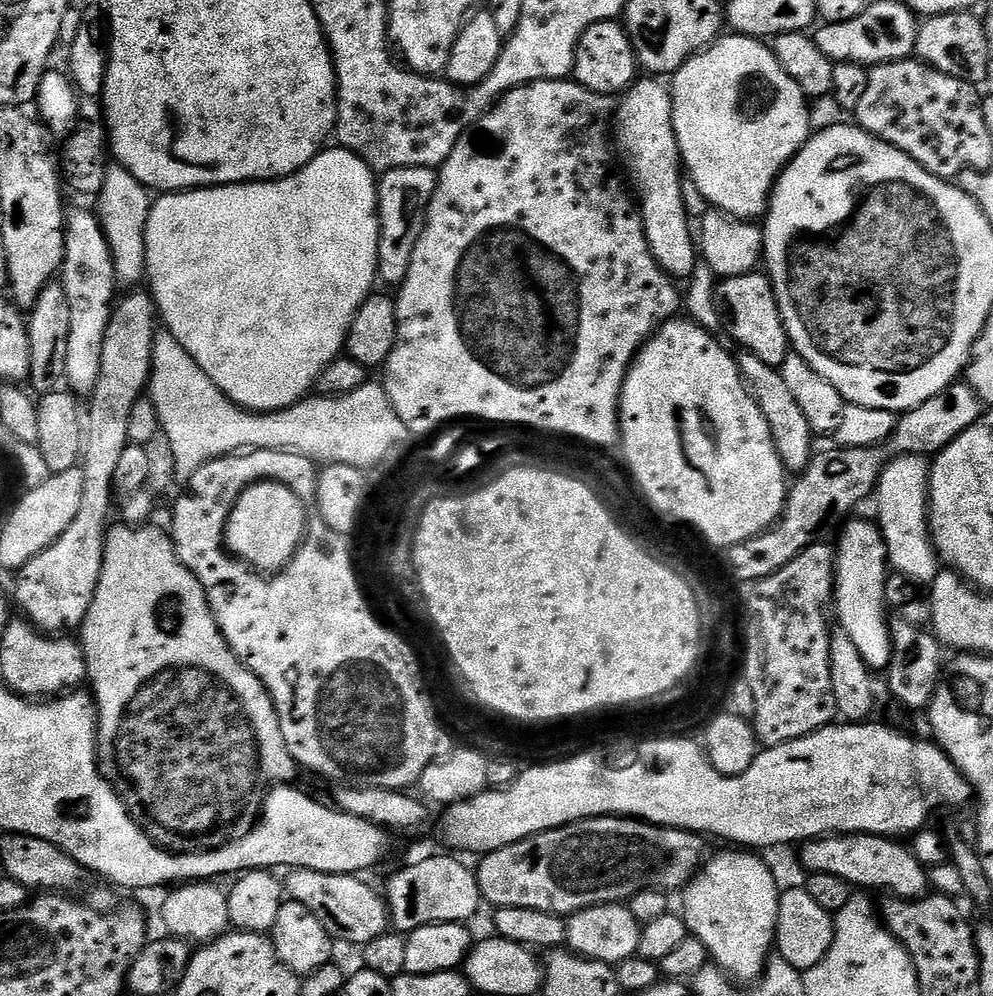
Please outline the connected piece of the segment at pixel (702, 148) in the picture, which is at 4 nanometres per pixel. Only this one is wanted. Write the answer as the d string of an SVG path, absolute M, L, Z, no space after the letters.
M735 34L721 35L714 44L709 44L704 51L691 56L683 66L671 77L670 91L672 93L672 121L674 122L674 134L680 147L680 158L687 175L702 190L702 194L707 198L709 205L713 209L725 212L728 216L735 216L738 220L756 222L767 213L768 201L772 194L772 187L776 185L777 178L784 171L785 166L795 158L800 152L800 148L808 141L810 129L808 126L808 113L810 111L809 101L806 99L804 91L778 66L776 56L772 53L771 47L763 39L754 36L737 36Z

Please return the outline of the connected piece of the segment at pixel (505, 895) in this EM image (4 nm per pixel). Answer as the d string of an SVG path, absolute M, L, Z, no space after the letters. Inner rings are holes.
M593 816L590 820L576 820L561 828L539 832L522 842L502 846L502 850L485 852L479 857L480 865L475 865L474 871L480 895L487 903L488 900L492 903L493 909L522 906L567 917L599 904L627 902L637 892L645 890L672 894L675 888L683 889L702 867L704 843L703 835L683 832L680 828L661 828L659 824L623 816Z

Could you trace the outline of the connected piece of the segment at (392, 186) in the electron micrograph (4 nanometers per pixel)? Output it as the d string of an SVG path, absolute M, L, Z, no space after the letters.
M422 166L392 168L379 177L376 190L376 207L380 213L378 276L383 283L385 280L388 284L399 286L403 284L406 274L410 274L414 246L418 246L418 238L422 238L437 179L437 169Z

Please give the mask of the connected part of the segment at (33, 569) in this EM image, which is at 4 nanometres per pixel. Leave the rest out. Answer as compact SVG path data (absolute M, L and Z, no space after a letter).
M132 290L129 296L121 295L115 301L112 317L106 326L106 342L102 342L102 366L98 370L98 382L96 388L90 394L92 400L86 404L86 423L84 424L84 447L82 449L82 467L84 473L82 474L82 503L78 506L78 514L74 517L74 522L70 522L70 527L66 529L66 534L62 534L62 538L58 538L58 542L54 542L46 550L42 550L42 554L38 554L34 558L30 558L30 562L26 562L26 566L19 569L16 580L16 596L14 592L14 604L21 608L23 615L31 620L41 632L49 634L72 634L79 629L80 625L84 623L86 614L90 610L90 606L94 602L94 594L96 587L100 581L102 574L102 566L104 565L104 542L108 539L108 530L110 521L108 515L113 515L114 506L112 510L112 496L114 497L114 473L118 467L122 450L126 450L128 443L128 435L130 434L130 413L134 410L134 402L138 402L145 395L146 389L149 387L152 379L152 351L154 350L154 342L156 341L156 333L158 331L158 313L156 310L156 303L152 300L151 295L147 291L136 292L140 290Z

